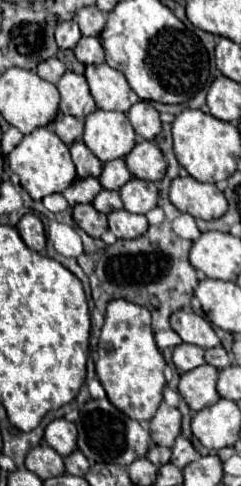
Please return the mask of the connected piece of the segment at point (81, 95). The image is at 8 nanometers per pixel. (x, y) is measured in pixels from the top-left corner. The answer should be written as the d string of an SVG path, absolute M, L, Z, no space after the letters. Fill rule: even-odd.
M66 71L64 77L56 83L56 87L62 95L60 111L64 115L84 119L88 113L96 111L96 103L90 95L90 89L88 89L84 75L76 75L74 71Z

